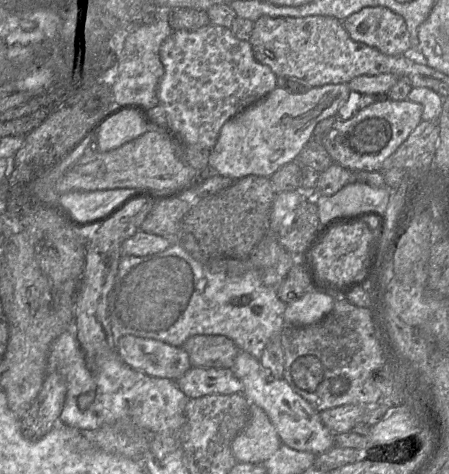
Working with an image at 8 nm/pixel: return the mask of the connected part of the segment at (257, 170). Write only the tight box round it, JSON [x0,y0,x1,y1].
[207,84,350,181]

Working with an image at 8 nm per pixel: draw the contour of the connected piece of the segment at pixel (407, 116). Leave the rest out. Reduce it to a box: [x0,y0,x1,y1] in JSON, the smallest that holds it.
[322,98,423,172]

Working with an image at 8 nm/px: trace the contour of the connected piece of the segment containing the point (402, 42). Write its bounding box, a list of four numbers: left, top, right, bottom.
[342,7,412,55]

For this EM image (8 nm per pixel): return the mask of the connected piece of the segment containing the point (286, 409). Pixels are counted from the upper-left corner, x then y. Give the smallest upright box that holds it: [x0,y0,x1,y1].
[231,351,335,456]

